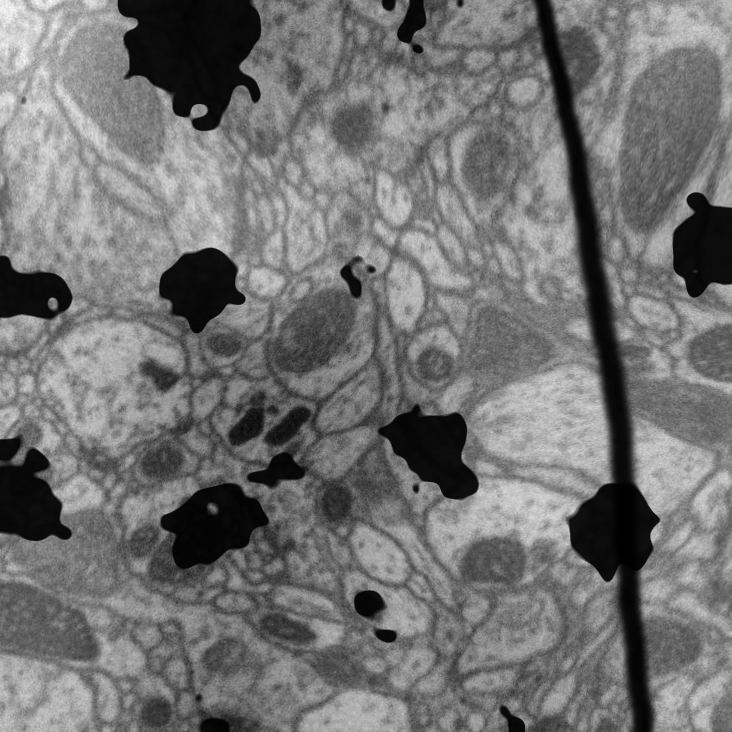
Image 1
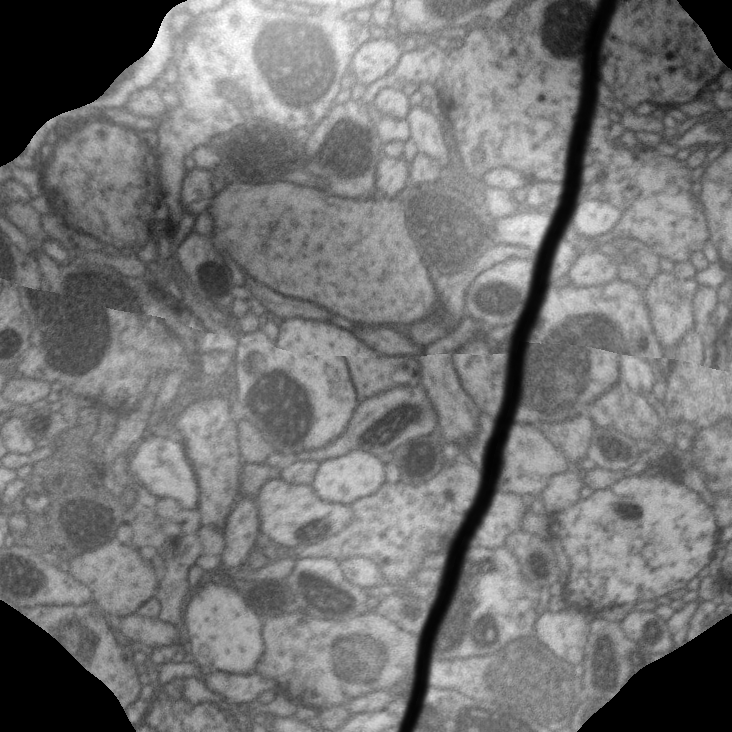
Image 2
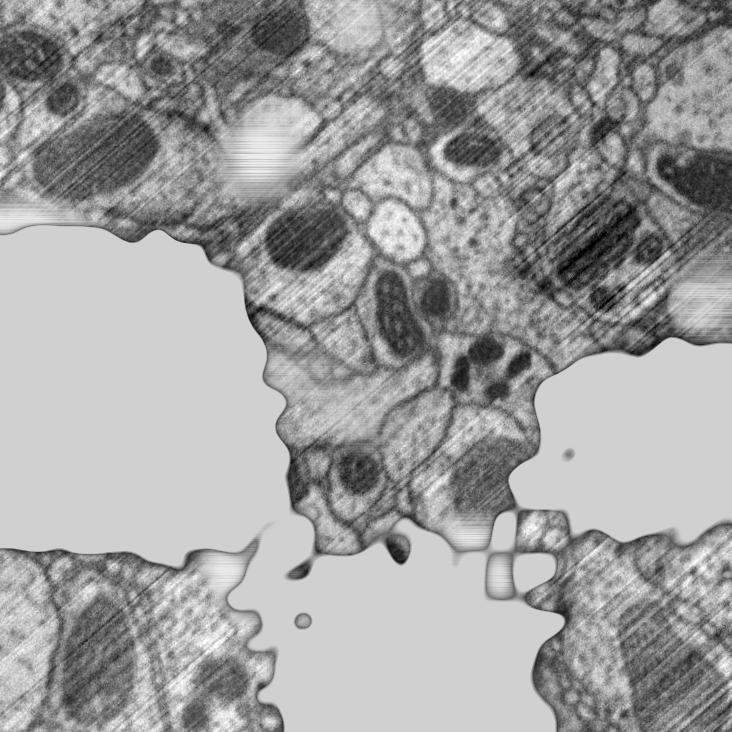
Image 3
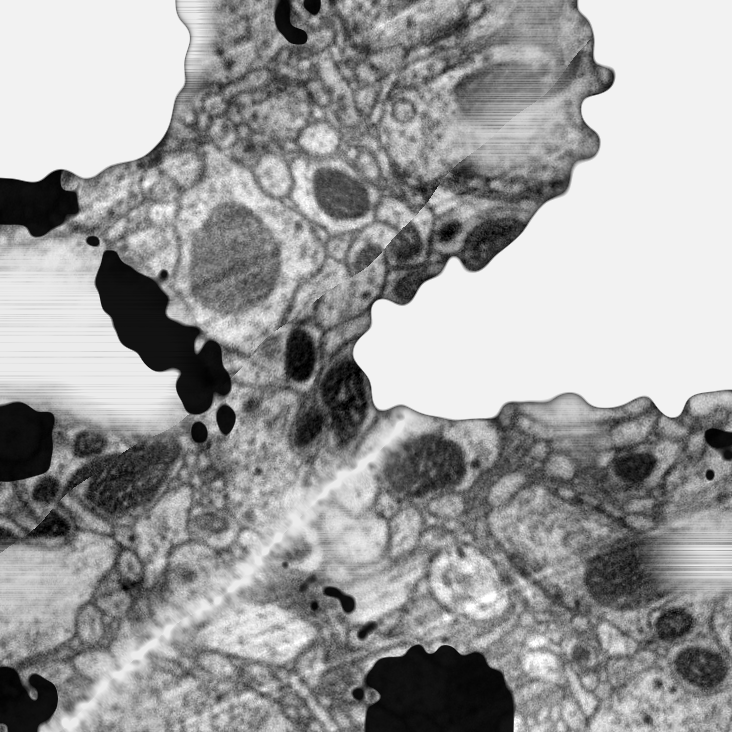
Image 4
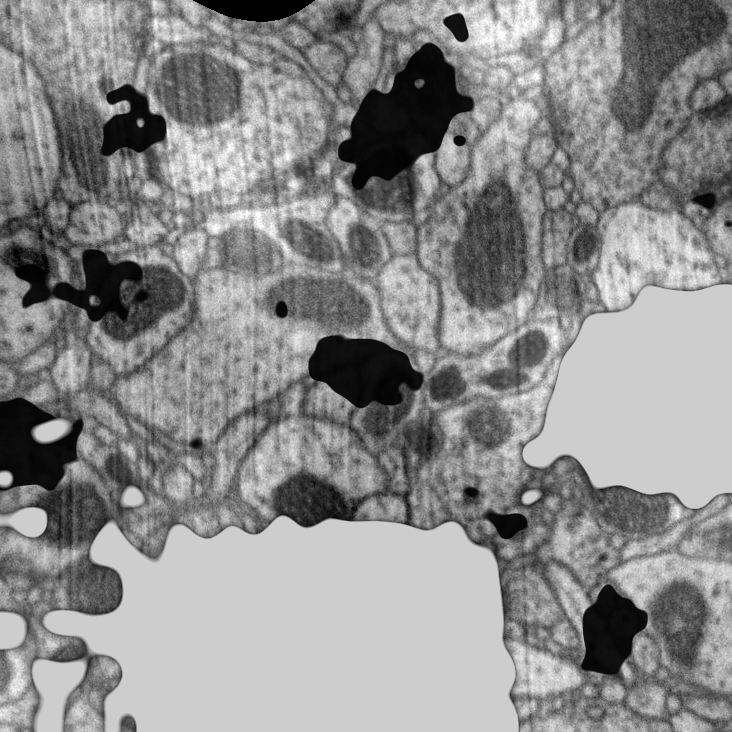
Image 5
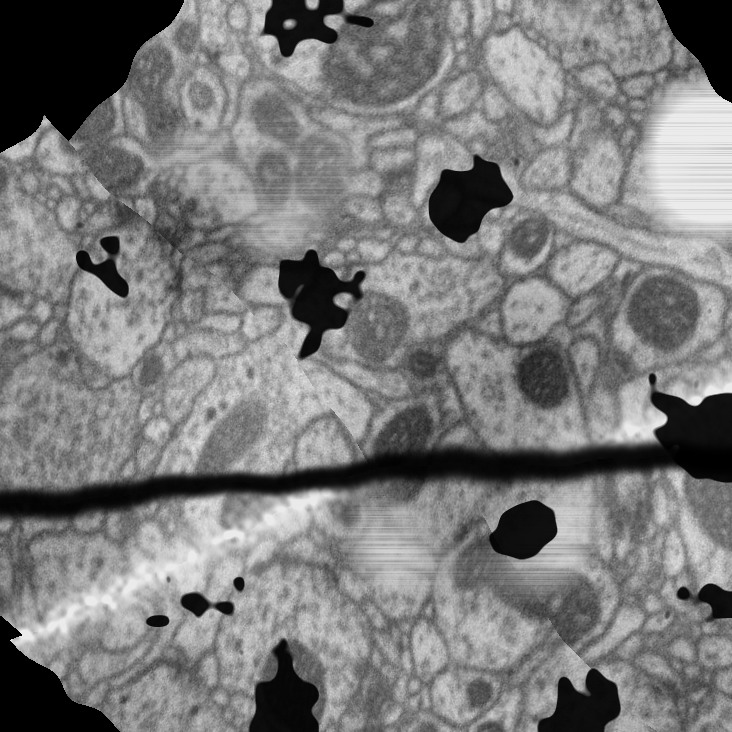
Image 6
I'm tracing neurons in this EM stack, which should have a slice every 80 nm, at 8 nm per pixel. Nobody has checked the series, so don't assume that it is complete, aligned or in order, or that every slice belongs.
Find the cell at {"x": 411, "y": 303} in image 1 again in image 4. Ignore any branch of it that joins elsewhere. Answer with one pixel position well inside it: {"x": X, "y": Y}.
{"x": 332, "y": 192}

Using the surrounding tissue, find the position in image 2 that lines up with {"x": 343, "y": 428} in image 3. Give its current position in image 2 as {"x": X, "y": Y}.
{"x": 465, "y": 311}

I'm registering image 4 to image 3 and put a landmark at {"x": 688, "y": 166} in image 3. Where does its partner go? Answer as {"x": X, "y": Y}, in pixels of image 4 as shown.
{"x": 39, "y": 536}

